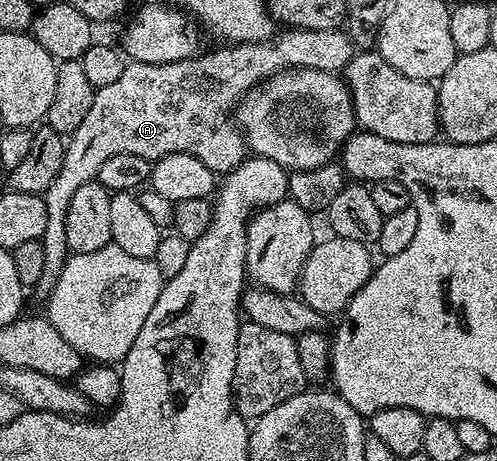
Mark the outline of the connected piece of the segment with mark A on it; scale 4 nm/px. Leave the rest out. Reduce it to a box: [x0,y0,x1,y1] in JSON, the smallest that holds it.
[39,28,355,291]

